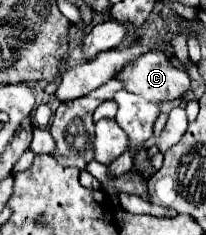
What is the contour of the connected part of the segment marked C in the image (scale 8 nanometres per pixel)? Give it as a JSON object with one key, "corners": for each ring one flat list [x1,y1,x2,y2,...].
{"corners":[[150,50,134,66,126,66,118,80,124,82,124,90,158,104,174,102,190,88,188,72,160,50]]}

